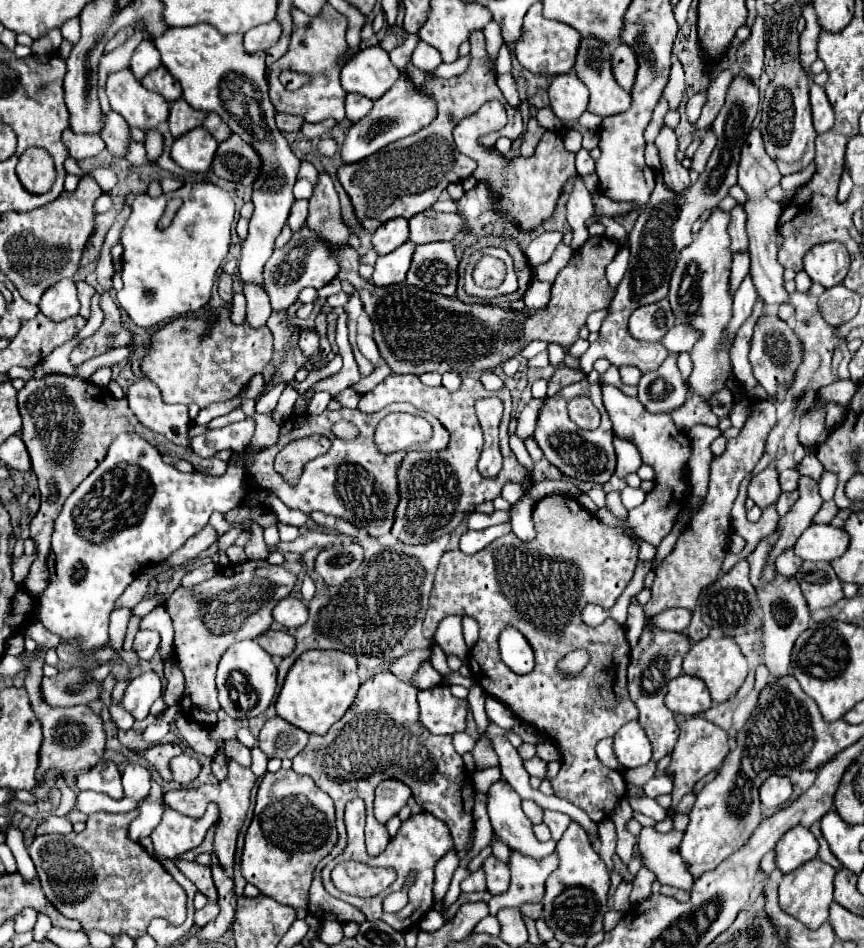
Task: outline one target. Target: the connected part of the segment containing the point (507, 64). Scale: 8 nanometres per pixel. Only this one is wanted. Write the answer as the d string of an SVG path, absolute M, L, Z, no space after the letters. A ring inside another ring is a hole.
M502 47L500 53L498 53L496 71L498 71L498 75L506 75L506 73L512 71L512 59L510 59L510 51L508 51L508 47Z

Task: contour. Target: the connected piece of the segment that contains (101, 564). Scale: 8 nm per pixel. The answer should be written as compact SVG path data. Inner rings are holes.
M124 433L124 435L118 435L118 437L116 437L116 441L114 441L114 443L110 445L110 449L108 449L106 459L104 459L104 461L102 461L102 463L100 463L100 465L98 465L98 467L72 491L72 495L66 499L66 503L64 503L64 507L62 507L62 511L60 511L60 515L56 517L56 523L54 523L52 551L50 551L50 559L48 559L50 583L48 583L46 591L42 593L42 597L36 601L34 617L36 617L36 621L40 621L50 633L54 633L54 635L58 635L58 637L62 639L62 643L58 643L58 647L56 647L58 657L60 657L62 663L66 663L66 665L70 665L70 667L80 667L80 665L110 663L110 661L114 659L114 653L116 653L116 651L108 645L108 617L110 617L110 613L112 613L114 601L116 601L116 599L122 595L122 591L134 581L134 577L138 577L138 573L140 573L144 567L148 567L148 565L154 563L154 561L168 559L170 553L174 553L176 549L180 549L194 533L202 531L202 529L208 525L208 519L210 519L210 515L212 515L214 511L228 513L230 509L238 507L238 503L242 501L242 495L244 495L244 479L246 479L242 465L244 465L244 453L236 453L236 455L228 461L228 471L226 471L224 475L220 475L220 477L204 475L204 473L198 473L198 471L194 471L194 473L180 473L180 471L176 471L172 465L164 463L160 451L158 451L154 445L150 445L146 439L142 439L140 435L136 435L136 433L134 433L134 435ZM82 651L94 651L94 653L92 653L92 657L90 657L88 661L84 661L82 655L80 655Z

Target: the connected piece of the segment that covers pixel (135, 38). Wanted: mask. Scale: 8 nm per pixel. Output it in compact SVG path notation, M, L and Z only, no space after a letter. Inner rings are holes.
M134 29L134 35L120 47L116 47L114 51L110 51L108 55L102 55L100 59L100 71L98 71L98 97L100 97L100 107L104 113L110 111L110 105L108 105L108 97L106 97L106 77L114 71L120 71L120 69L126 69L128 67L128 61L130 61L130 55L134 53L134 49L138 47L138 43L144 39L146 35L142 33L142 29Z

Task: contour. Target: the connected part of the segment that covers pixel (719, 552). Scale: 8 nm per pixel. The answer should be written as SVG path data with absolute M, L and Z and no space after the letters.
M770 399L754 401L754 409L752 409L748 421L744 423L740 435L726 443L726 451L718 457L718 461L712 461L708 493L706 493L702 511L698 511L692 517L687 529L678 537L672 553L658 567L656 581L652 587L652 597L644 605L646 615L658 615L658 613L662 613L666 609L674 609L674 607L684 607L684 609L694 611L694 605L696 605L700 591L708 583L716 581L718 571L722 567L722 561L726 557L724 549L728 547L728 537L730 537L732 503L738 495L738 487L740 487L742 479L752 473L758 459L762 457L766 437L768 437L774 423L776 423L774 403Z

